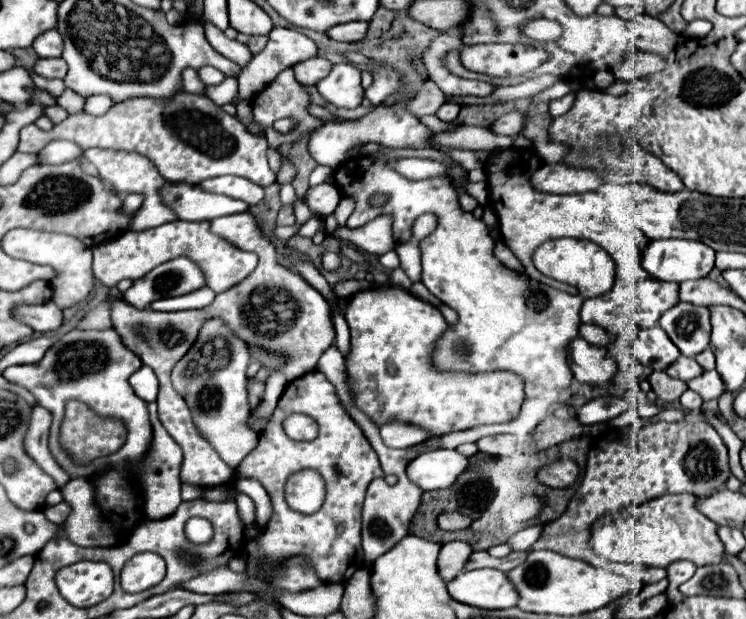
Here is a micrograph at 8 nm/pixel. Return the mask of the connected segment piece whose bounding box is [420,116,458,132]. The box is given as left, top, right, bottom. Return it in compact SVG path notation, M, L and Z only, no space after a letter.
M424 116L424 118L420 118L428 128L432 128L434 132L452 132L452 130L456 130L458 128L458 124L446 124L446 122L442 122L438 116Z

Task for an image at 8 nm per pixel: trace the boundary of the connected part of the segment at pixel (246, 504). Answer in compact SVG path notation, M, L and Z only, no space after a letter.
M236 494L236 504L238 504L238 512L240 512L240 518L246 526L250 526L254 522L254 504L252 504L252 498L250 496L244 496L244 494Z

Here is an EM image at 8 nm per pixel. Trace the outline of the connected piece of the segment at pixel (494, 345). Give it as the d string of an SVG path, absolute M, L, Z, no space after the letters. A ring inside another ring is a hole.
M380 152L351 158L335 171L334 179L340 184L342 194L356 202L348 218L348 228L360 228L378 216L392 216L394 240L400 244L412 238L412 226L420 214L430 212L438 218L436 230L420 240L422 284L458 312L458 322L450 324L436 342L432 352L436 368L442 372L506 370L516 372L524 382L534 386L568 388L572 384L566 358L568 344L578 336L584 296L560 292L502 266L492 254L494 240L490 238L488 226L460 208L458 192L448 180L432 178L426 182L410 182L392 170L390 162L396 162L396 158ZM374 192L386 192L390 196L388 204L372 208L368 198ZM458 344L468 348L466 356L456 352Z

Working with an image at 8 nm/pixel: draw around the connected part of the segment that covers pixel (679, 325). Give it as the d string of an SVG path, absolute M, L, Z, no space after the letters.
M680 302L662 314L660 326L684 356L696 356L708 348L710 318L706 306Z

